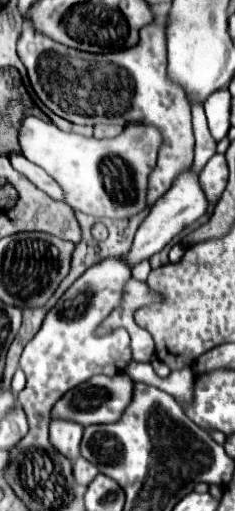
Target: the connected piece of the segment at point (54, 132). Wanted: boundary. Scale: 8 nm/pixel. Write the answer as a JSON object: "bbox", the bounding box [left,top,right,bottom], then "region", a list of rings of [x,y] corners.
{"bbox":[17,117,161,219],"region":[[[25,117],[21,119],[17,139],[21,153],[31,163],[43,167],[59,183],[59,187],[65,193],[65,203],[71,205],[73,209],[93,217],[111,217],[111,219],[127,219],[145,209],[147,177],[155,167],[157,153],[161,147],[161,133],[159,129],[153,129],[153,125],[127,125],[123,133],[113,139],[95,139],[77,133],[65,133],[53,123],[45,123],[37,117]]]}

